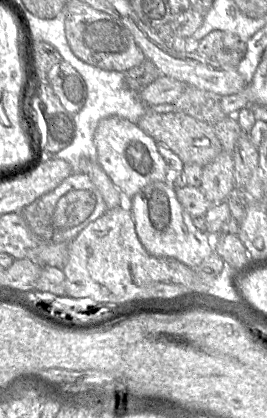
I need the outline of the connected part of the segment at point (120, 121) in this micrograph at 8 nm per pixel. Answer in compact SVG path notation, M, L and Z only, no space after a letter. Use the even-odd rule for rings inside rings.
M118 116L103 118L95 130L94 144L99 164L122 192L125 200L130 200L150 183L169 181L169 169L158 151L156 141L136 123Z

